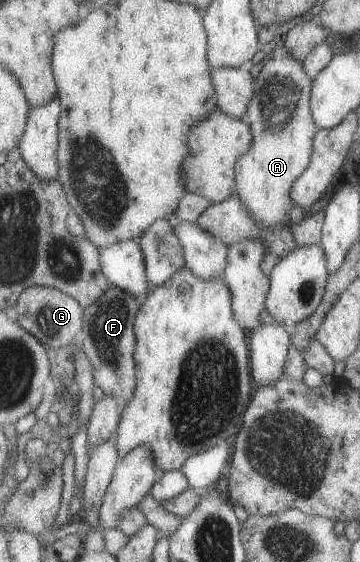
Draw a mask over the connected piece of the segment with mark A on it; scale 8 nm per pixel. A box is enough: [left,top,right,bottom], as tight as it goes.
[237,52,319,228]

